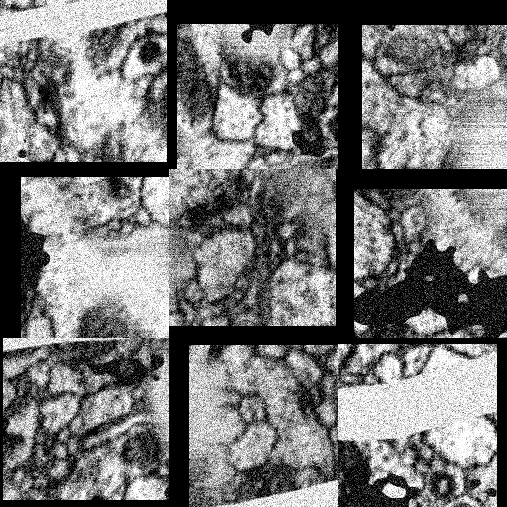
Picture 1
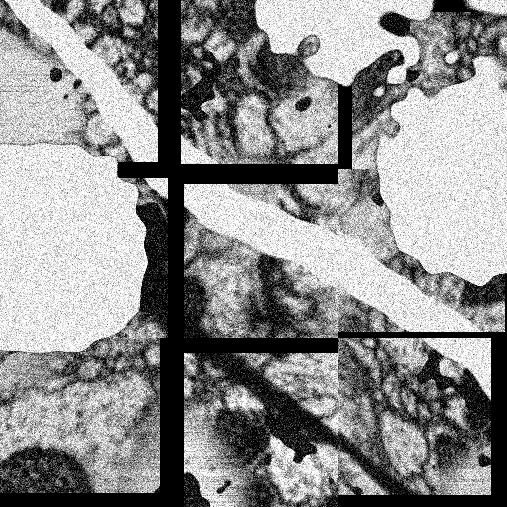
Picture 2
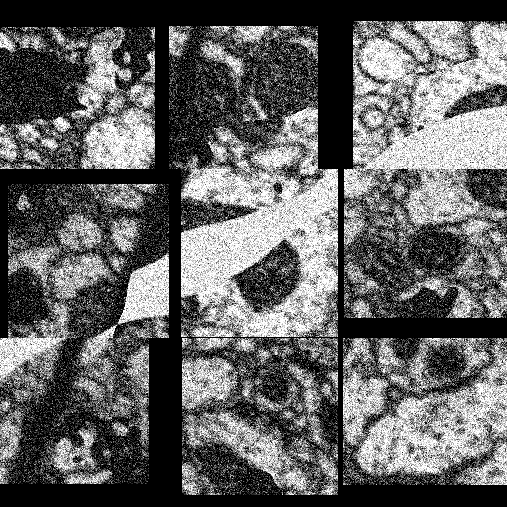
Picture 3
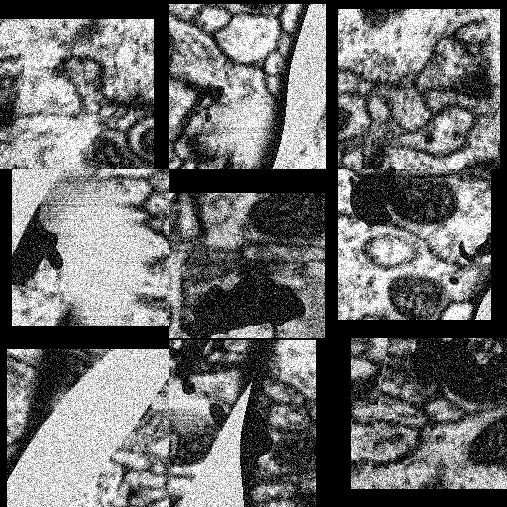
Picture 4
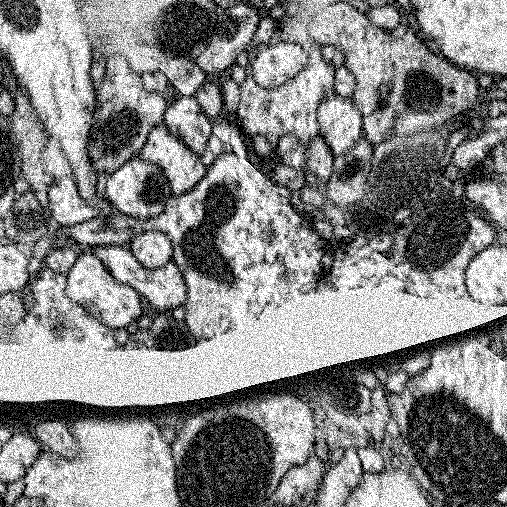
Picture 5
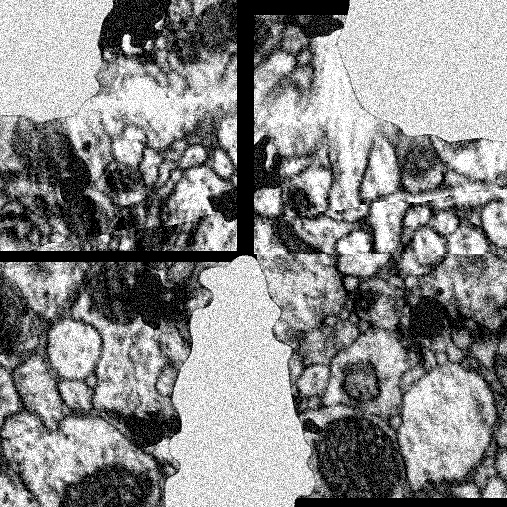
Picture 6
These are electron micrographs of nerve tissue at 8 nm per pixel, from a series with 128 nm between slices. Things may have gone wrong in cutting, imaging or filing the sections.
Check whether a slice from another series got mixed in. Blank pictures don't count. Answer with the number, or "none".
4

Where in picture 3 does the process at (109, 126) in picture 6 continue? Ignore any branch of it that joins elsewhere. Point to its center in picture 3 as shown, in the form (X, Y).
(141, 96)

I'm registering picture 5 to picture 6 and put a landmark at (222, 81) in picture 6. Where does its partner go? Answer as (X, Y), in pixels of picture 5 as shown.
(199, 83)

